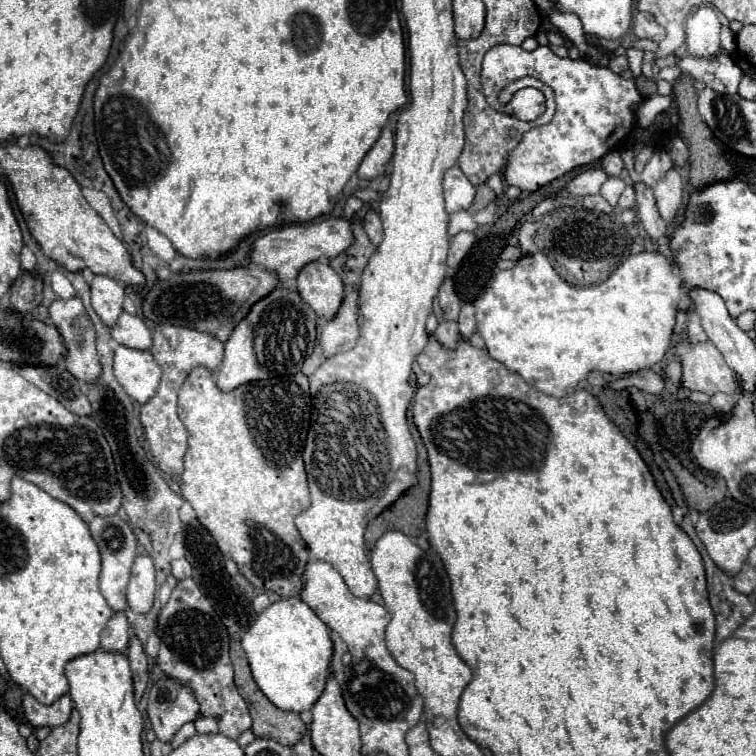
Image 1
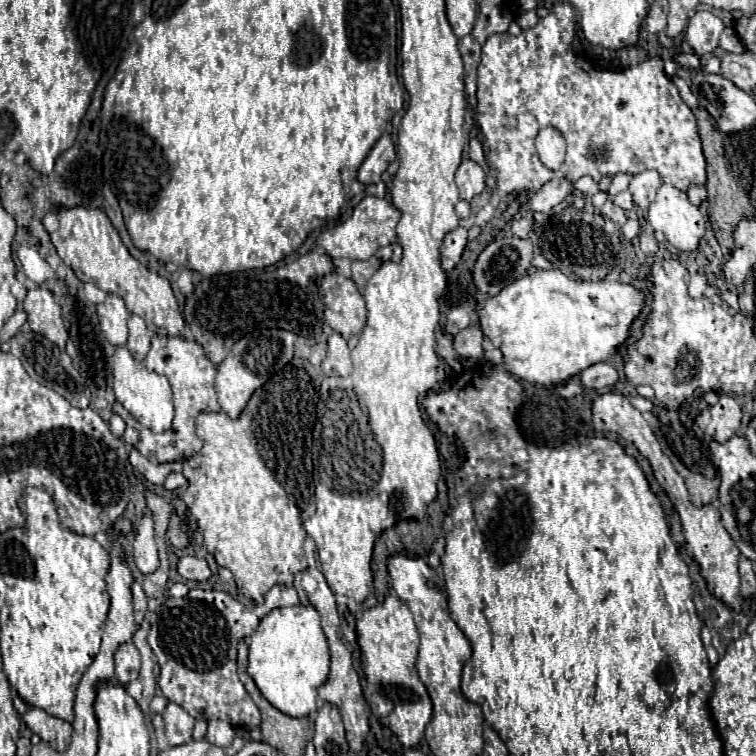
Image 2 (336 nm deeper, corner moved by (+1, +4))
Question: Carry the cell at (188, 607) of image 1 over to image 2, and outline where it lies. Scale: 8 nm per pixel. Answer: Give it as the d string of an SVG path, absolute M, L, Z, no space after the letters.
M192 588L188 596L176 600L168 598L166 604L162 606L156 624L152 626L148 634L148 644L152 652L158 658L160 664L160 678L158 686L162 688L162 694L170 700L180 704L192 718L196 720L210 720L210 718L220 718L226 716L234 726L260 726L260 712L256 704L250 700L246 688L238 680L236 674L236 644L240 638L248 638L260 618L254 614L254 606L246 606L238 600L234 600L226 592L216 592L216 590L202 590L202 588Z

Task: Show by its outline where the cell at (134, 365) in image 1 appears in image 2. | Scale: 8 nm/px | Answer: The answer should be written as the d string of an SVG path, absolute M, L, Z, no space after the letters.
M118 346L114 354L114 394L116 400L146 428L152 432L164 432L172 426L172 388L166 376L146 370L144 362L136 360L126 346Z

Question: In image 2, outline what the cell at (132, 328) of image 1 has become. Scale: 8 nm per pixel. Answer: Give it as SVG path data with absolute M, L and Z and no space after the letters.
M130 316L128 320L128 342L126 348L132 352L132 356L136 360L144 360L148 350L150 350L150 340L154 336L154 332L150 332L144 324L144 320L140 316Z

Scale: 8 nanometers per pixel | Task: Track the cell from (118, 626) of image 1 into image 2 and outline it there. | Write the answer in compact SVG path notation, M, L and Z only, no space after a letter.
M132 642L120 644L120 648L114 654L114 662L116 662L116 680L120 684L126 686L130 680L138 678L140 654L138 654L138 650L136 650L136 646Z

